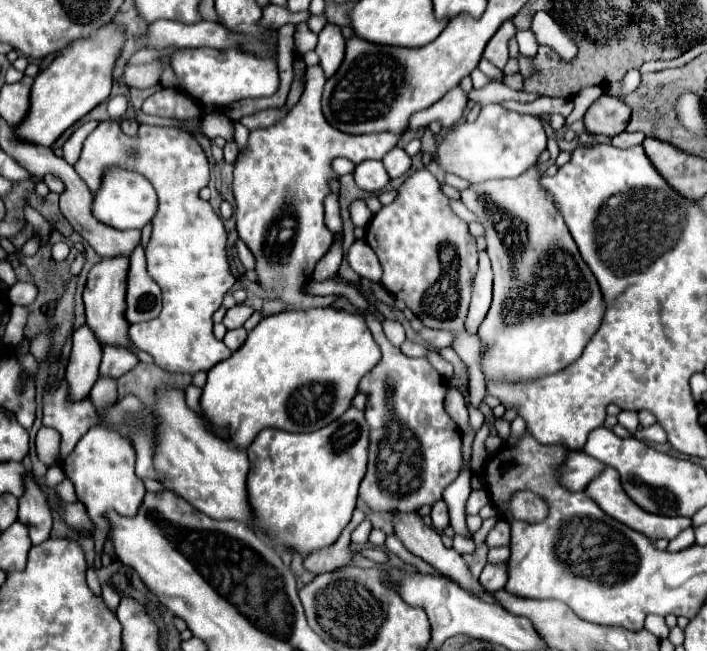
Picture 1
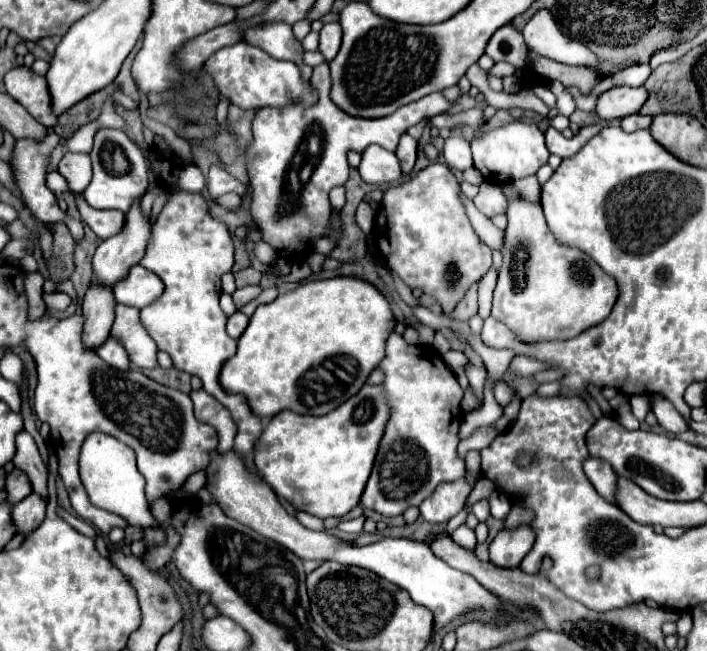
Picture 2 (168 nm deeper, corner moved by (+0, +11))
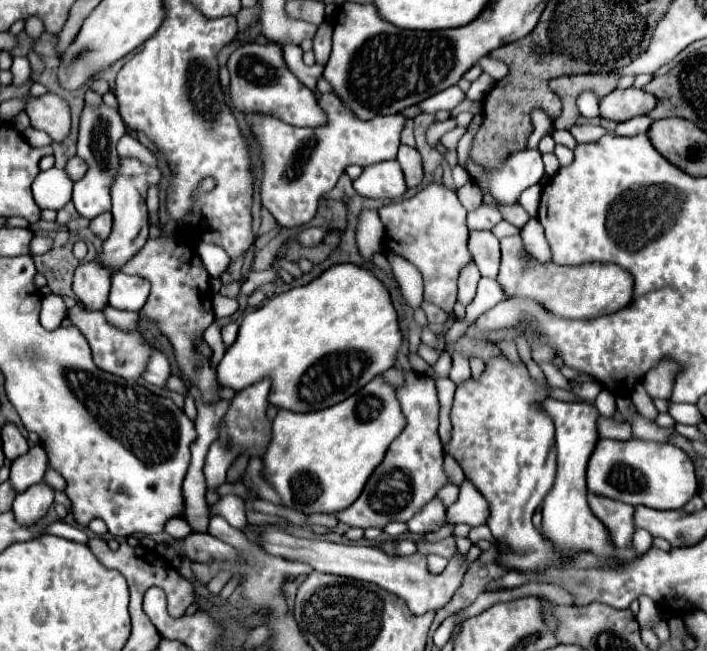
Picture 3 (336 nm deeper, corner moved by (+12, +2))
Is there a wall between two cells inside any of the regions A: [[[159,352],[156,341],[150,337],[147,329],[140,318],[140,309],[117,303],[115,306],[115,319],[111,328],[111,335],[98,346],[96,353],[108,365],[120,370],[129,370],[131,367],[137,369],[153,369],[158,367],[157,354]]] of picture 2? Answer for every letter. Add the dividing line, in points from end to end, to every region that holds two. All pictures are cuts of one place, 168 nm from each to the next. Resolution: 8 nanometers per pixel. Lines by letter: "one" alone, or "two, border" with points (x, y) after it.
A: two, border (111, 335), (121, 341), (130, 358), (131, 366)

